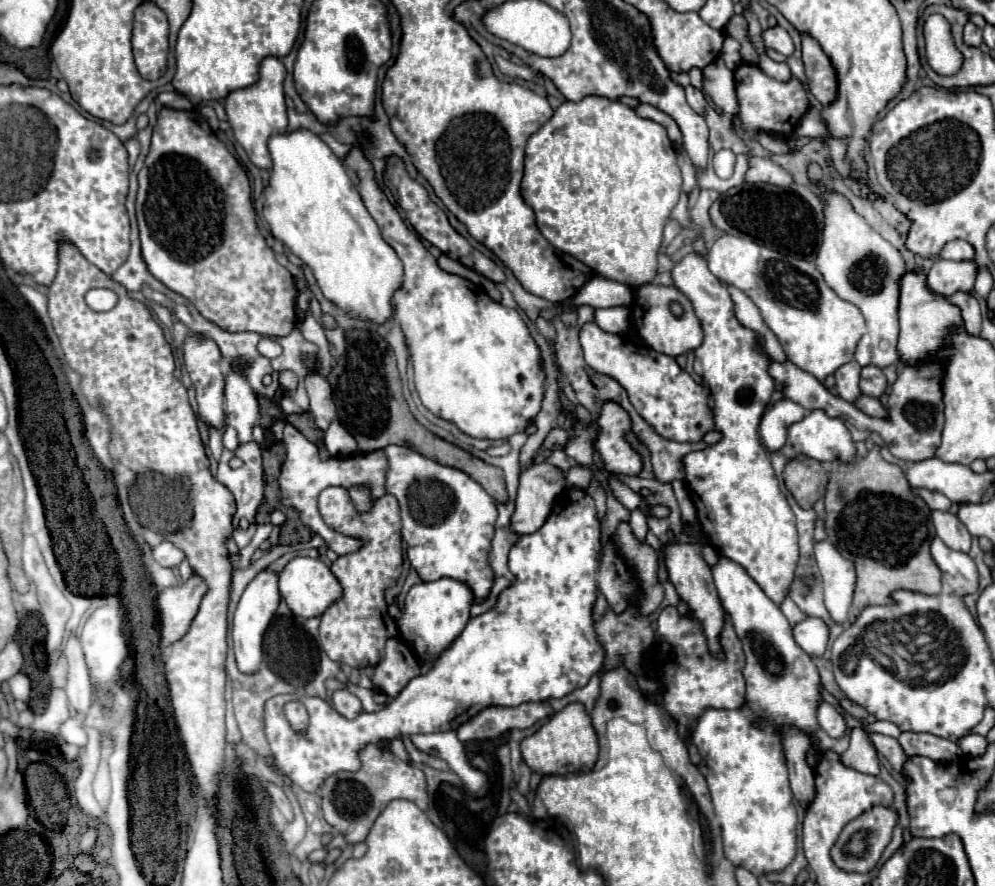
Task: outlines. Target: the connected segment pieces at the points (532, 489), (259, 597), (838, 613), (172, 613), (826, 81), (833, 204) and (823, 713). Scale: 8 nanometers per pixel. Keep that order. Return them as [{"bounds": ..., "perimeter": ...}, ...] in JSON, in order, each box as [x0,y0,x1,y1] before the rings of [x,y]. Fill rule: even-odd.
[{"bounds":[510,462,564,536],"perimeter":[[[534,462],[526,466],[520,476],[516,510],[510,520],[510,532],[516,536],[534,534],[552,510],[556,496],[564,490],[564,472],[556,466]],[[554,476],[554,482],[548,480]]]},{"bounds":[232,570,280,674],"perimeter":[[[264,570],[260,572],[244,590],[238,608],[234,612],[234,624],[232,624],[232,640],[234,640],[234,654],[238,668],[246,674],[252,674],[258,670],[262,662],[262,638],[264,632],[276,614],[280,604],[280,592],[278,592],[278,572],[274,570]]]},{"bounds":[814,540,856,622],"perimeter":[[[822,540],[814,544],[816,562],[820,574],[824,578],[824,602],[836,622],[844,622],[848,618],[856,572],[854,564],[846,560],[830,542]]]},{"bounds":[156,574,206,648],"perimeter":[[[196,574],[182,586],[158,592],[156,608],[160,614],[160,648],[174,644],[174,640],[182,640],[198,612],[204,592],[206,584]]]},{"bounds":[802,34,836,104],"perimeter":[[[802,34],[802,62],[812,96],[822,104],[830,104],[836,96],[834,68],[818,42],[806,34]]]},{"bounds":[816,194,906,368],"perimeter":[[[828,194],[826,196],[826,224],[821,231],[821,240],[818,248],[818,260],[816,266],[822,272],[826,284],[846,302],[860,308],[866,320],[866,332],[858,342],[858,348],[854,352],[854,358],[860,366],[874,364],[878,368],[886,368],[898,360],[896,354],[896,342],[898,342],[898,280],[906,272],[906,262],[900,256],[900,252],[884,240],[860,214],[856,214],[850,206],[850,202],[840,194]]]},{"bounds":[816,700,846,738],"perimeter":[[[820,700],[818,702],[818,708],[816,708],[816,716],[818,716],[820,728],[826,730],[832,738],[838,738],[838,736],[844,734],[846,722],[844,722],[844,718],[838,714],[838,710],[832,704]]]}]

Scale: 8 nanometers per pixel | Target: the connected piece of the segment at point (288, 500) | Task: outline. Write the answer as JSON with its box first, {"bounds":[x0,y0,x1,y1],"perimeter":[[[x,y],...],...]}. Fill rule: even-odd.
{"bounds":[278,424,386,556],"perimeter":[[[284,424],[284,444],[286,444],[286,460],[282,464],[282,472],[278,478],[282,504],[296,510],[300,514],[300,520],[308,528],[312,528],[316,534],[320,534],[324,538],[324,542],[328,544],[328,548],[332,548],[338,556],[360,550],[366,542],[360,542],[358,538],[350,538],[350,536],[344,536],[340,532],[334,532],[332,528],[328,528],[324,524],[324,520],[318,512],[316,500],[318,500],[318,494],[328,486],[350,488],[354,484],[368,484],[372,488],[372,496],[380,498],[384,494],[384,474],[386,474],[384,452],[378,450],[378,452],[351,455],[348,458],[330,457],[328,460],[322,460],[316,444],[312,444],[306,436],[302,436],[292,424]]]}

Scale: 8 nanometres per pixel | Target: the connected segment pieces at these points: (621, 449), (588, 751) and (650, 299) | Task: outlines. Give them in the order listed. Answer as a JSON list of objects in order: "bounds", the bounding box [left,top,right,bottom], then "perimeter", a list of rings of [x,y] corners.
[{"bounds":[592,404,642,476],"perimeter":[[[602,404],[602,412],[596,420],[596,438],[592,442],[596,454],[600,456],[604,470],[610,474],[624,474],[624,476],[638,476],[642,472],[642,456],[626,442],[626,432],[632,430],[630,414],[620,404]]]},{"bounds":[520,704,598,774],"perimeter":[[[568,704],[564,710],[550,716],[550,720],[532,736],[520,742],[524,762],[538,774],[562,774],[560,770],[592,770],[598,758],[598,738],[590,716],[582,704]]]},{"bounds":[632,284,702,356],"perimeter":[[[664,284],[640,286],[636,292],[636,308],[632,310],[632,314],[634,314],[634,324],[640,336],[656,352],[678,356],[698,348],[698,344],[702,342],[702,326],[694,316],[694,308],[690,300],[682,296],[682,292],[678,292],[678,288],[674,286],[664,286]]]}]

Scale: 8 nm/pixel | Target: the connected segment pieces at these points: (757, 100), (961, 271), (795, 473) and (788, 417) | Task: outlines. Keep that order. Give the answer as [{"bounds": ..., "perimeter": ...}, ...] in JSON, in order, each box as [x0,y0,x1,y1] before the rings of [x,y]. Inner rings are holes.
[{"bounds":[734,62,810,138],"perimeter":[[[742,62],[734,70],[734,82],[736,82],[738,106],[740,106],[736,120],[738,120],[738,126],[750,134],[768,132],[774,138],[790,138],[790,134],[796,132],[800,120],[810,108],[808,92],[796,76],[792,76],[788,82],[780,82],[764,74],[758,66]],[[736,74],[748,74],[748,76],[736,82]]]},{"bounds":[926,258,978,296],"perimeter":[[[938,258],[930,268],[926,282],[934,292],[942,296],[950,296],[956,290],[972,292],[976,274],[978,274],[978,264],[974,264],[974,260],[954,262],[954,260]]]},{"bounds":[782,456,828,510],"perimeter":[[[796,456],[786,464],[782,476],[786,488],[804,510],[812,508],[814,502],[822,498],[826,492],[828,474],[824,466],[812,458]]]},{"bounds":[760,398,808,452],"perimeter":[[[782,398],[778,402],[774,402],[762,416],[760,422],[760,438],[764,442],[764,446],[772,452],[772,450],[780,450],[786,442],[786,434],[788,434],[788,426],[802,420],[808,414],[806,408],[802,408],[800,404]]]}]

